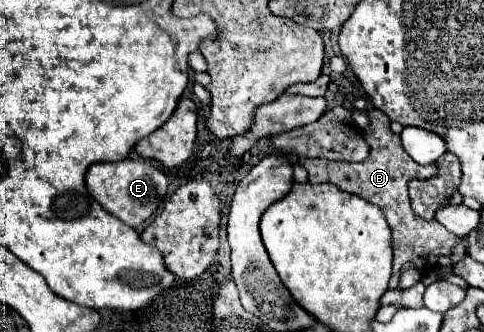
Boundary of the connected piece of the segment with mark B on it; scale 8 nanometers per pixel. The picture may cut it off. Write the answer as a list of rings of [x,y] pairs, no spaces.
[[[369,107],[367,109],[369,125],[363,129],[363,137],[369,145],[369,157],[361,163],[347,163],[347,161],[327,161],[327,159],[303,159],[299,161],[301,167],[307,169],[309,173],[309,183],[333,183],[337,189],[343,189],[345,193],[363,197],[365,201],[379,205],[385,213],[385,219],[389,221],[391,233],[393,233],[393,275],[389,281],[389,289],[395,289],[399,285],[399,275],[401,267],[407,261],[413,261],[417,269],[425,275],[435,269],[437,259],[441,255],[451,255],[453,247],[461,241],[453,233],[449,233],[441,223],[425,221],[417,217],[409,205],[407,197],[407,181],[411,177],[421,177],[429,179],[435,175],[437,167],[435,165],[419,165],[415,163],[401,145],[401,137],[391,133],[389,117],[379,111]]]

